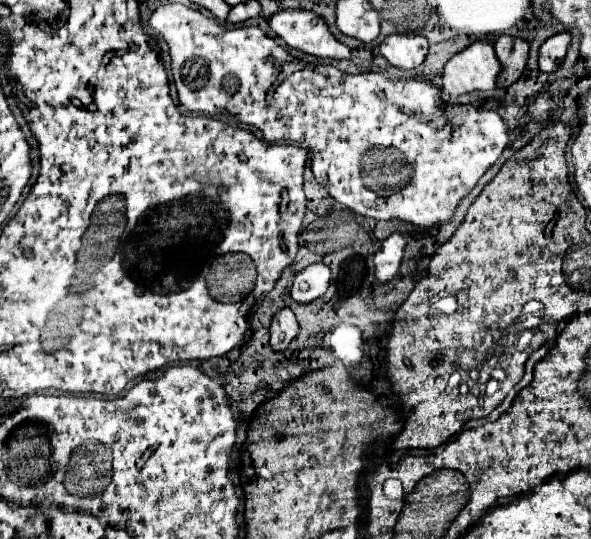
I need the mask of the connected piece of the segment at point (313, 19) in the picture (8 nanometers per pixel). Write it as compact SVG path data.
M281 10L269 18L269 26L289 48L305 54L333 60L343 60L351 54L351 50L329 32L323 18L313 12Z

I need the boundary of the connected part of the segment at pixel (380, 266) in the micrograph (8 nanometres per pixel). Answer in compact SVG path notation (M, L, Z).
M393 232L381 242L381 248L375 252L375 276L379 282L389 282L403 260L405 236L401 232Z

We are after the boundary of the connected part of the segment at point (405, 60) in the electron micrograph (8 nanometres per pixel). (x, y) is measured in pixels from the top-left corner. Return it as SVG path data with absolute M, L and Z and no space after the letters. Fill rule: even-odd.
M389 34L379 46L379 54L399 70L417 68L427 54L427 40L423 36Z

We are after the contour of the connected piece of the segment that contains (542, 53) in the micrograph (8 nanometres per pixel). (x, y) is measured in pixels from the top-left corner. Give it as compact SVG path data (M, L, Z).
M563 32L563 34L555 34L543 42L543 46L539 50L539 70L541 72L551 74L561 66L565 52L569 48L569 40L571 40L571 36L567 32Z

